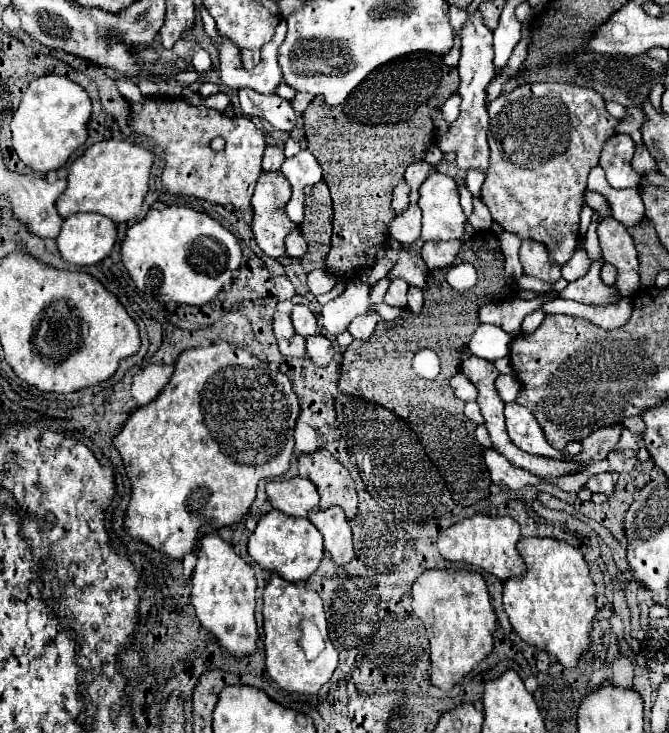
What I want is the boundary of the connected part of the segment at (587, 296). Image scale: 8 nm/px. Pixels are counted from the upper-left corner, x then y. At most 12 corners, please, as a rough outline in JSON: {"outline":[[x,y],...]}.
{"outline":[[603,259],[593,261],[588,275],[568,283],[560,299],[590,305],[616,303],[614,287],[600,281]]}

